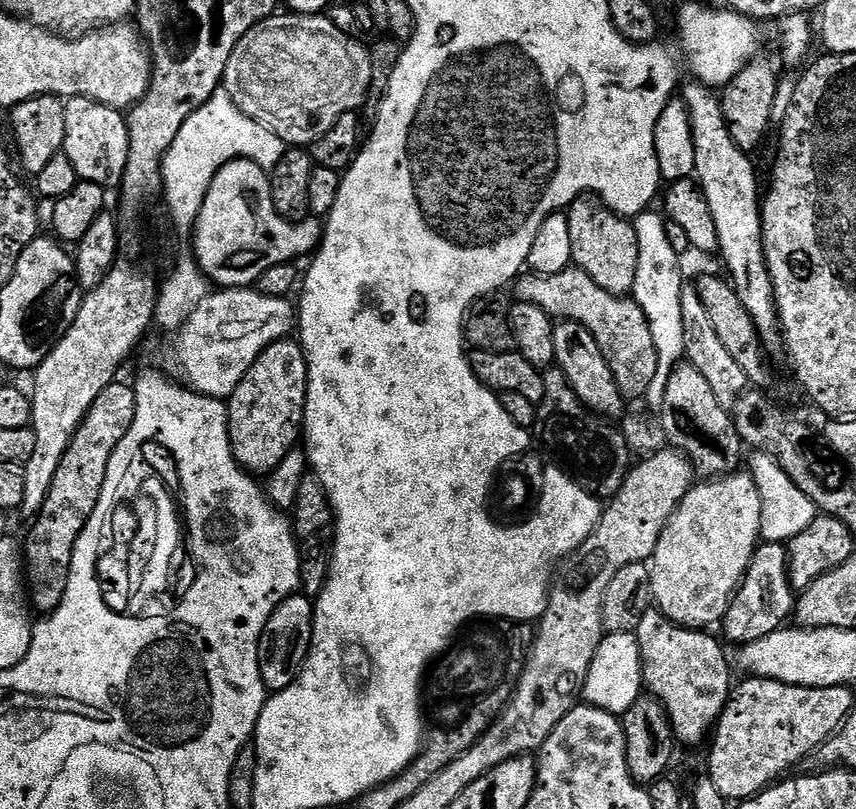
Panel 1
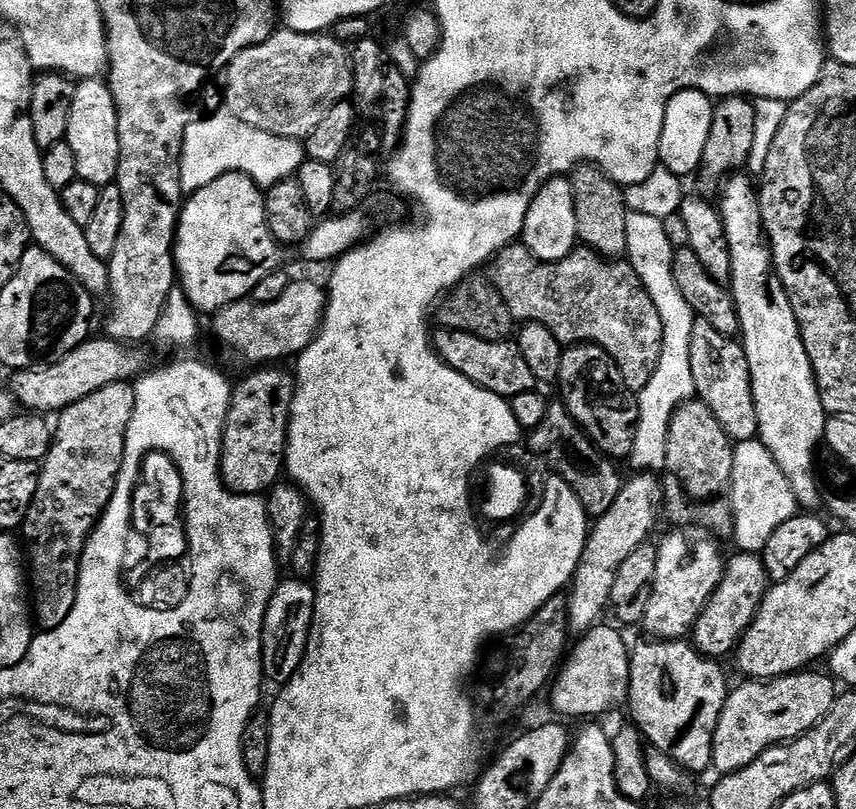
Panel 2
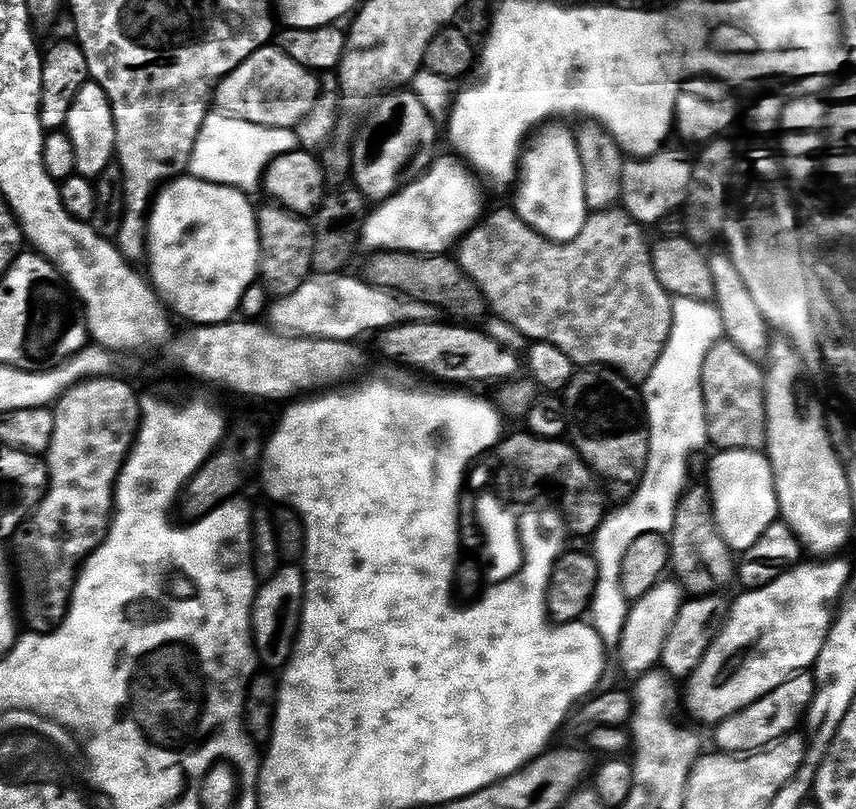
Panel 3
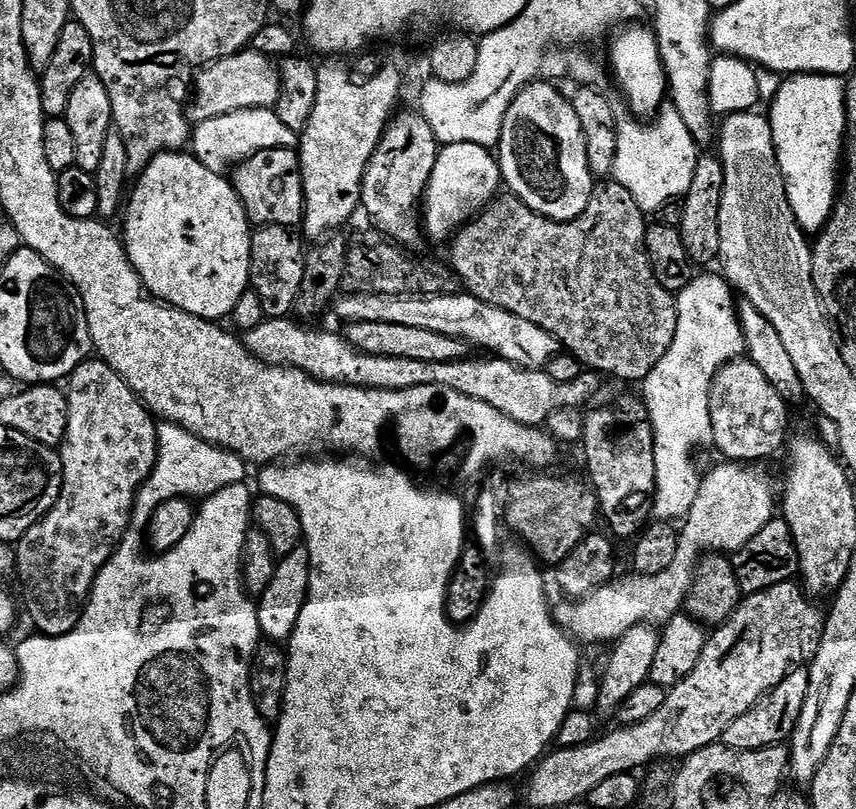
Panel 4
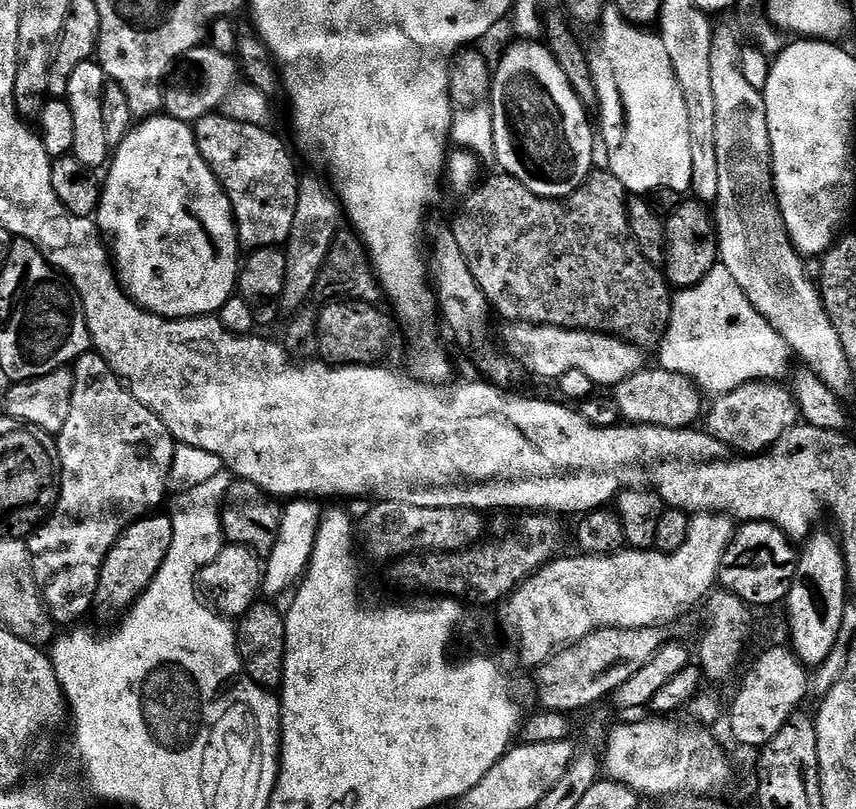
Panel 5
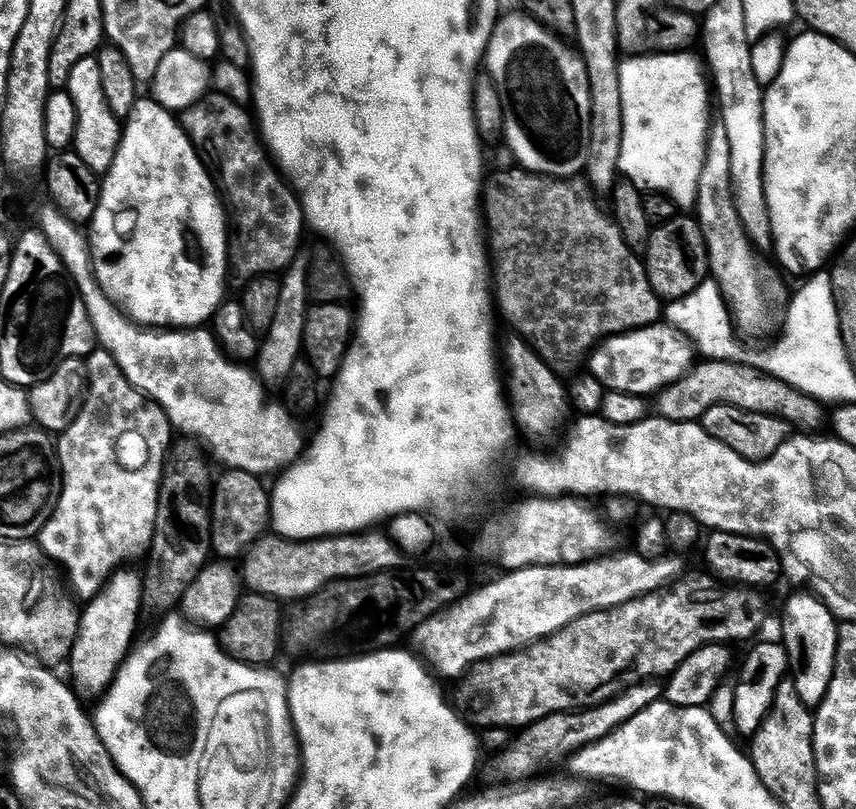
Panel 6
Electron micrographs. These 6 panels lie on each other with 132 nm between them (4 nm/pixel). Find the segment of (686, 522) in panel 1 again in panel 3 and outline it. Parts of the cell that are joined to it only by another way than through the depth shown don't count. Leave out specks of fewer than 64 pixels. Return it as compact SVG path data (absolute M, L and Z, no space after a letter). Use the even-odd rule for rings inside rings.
M665 578L654 586L654 590L650 590L650 594L646 594L629 607L626 630L622 632L618 655L621 666L632 675L632 678L653 671L660 664L666 638L670 638L670 632L684 606L685 599L685 585L679 579Z

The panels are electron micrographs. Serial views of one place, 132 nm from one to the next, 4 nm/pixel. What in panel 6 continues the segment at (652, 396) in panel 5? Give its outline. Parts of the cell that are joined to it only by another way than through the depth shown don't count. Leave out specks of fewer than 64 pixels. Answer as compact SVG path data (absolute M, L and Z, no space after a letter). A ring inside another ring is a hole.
M705 359L697 363L680 380L659 393L654 400L656 408L665 420L673 420L675 424L695 424L703 421L706 410L719 404L738 406L738 410L761 412L763 416L777 416L785 420L793 429L801 428L801 433L816 434L820 427L826 424L825 405L821 401L807 396L806 393L791 388L777 376L769 376L760 371L759 367L748 364L736 364L732 360Z

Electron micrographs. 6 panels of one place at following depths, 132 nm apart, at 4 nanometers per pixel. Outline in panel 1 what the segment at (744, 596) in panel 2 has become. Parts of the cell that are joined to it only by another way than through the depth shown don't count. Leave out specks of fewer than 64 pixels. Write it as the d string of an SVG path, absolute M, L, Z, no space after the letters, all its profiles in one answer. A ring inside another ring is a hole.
M761 543L726 610L722 629L724 628L725 634L736 646L743 646L783 629L789 623L793 612L794 589L788 577L788 549L784 544Z

